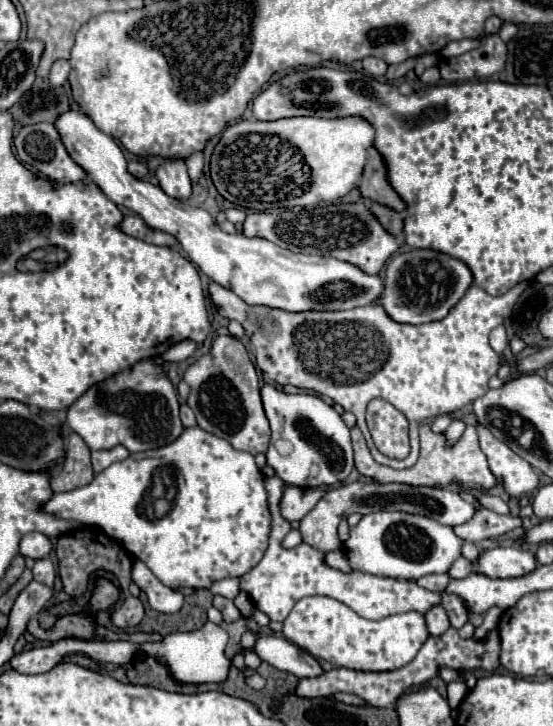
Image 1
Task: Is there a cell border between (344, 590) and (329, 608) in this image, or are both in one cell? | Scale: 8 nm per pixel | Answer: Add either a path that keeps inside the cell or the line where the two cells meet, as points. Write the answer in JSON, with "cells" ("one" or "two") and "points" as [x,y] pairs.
{"cells":"two","points":[[290,613],[295,603],[303,597],[325,596],[344,603],[347,607],[353,609],[357,615],[371,620]]}

